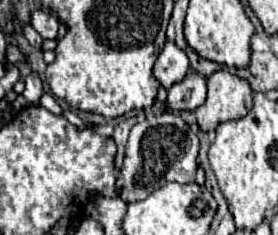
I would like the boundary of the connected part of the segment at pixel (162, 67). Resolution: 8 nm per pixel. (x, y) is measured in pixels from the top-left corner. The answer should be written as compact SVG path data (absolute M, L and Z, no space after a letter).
M168 39L156 59L154 77L162 83L162 87L170 89L174 83L184 79L184 75L188 73L188 67L190 65L188 65L186 53L172 39Z

